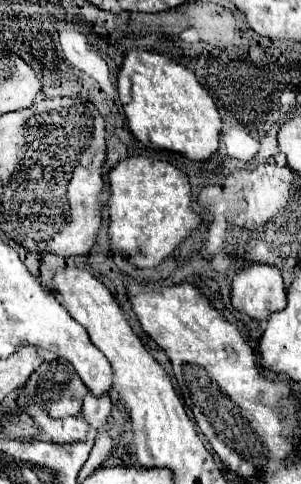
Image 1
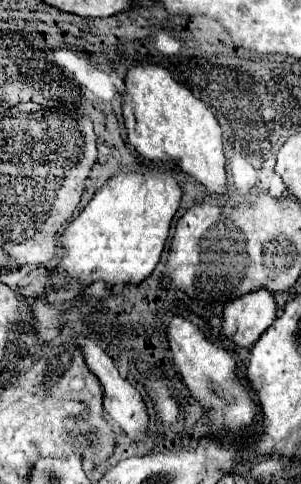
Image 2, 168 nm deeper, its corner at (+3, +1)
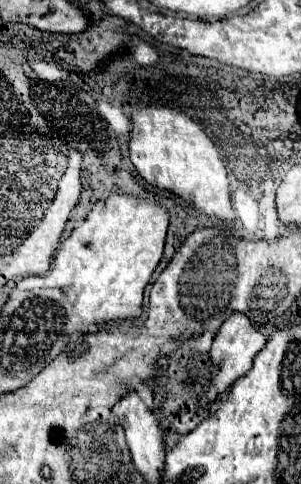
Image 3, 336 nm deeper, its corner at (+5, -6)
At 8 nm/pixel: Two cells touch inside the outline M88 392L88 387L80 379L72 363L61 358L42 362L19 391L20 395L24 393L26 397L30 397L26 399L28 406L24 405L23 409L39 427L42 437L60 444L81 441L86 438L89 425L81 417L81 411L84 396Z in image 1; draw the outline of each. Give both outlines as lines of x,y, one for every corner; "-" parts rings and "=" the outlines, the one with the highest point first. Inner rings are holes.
61,358
42,362
38,369
27,379
21,391
19,391
20,395
24,393
26,397
30,397
26,400
43,406
48,415
53,419
81,414
84,396
88,392
88,387
80,379
72,363
67,359
=
28,401
28,406
24,405
33,422
42,432
45,440
52,440
60,444
71,443
73,441
81,441
86,438
89,425
81,414
78,416
66,416
61,419
53,419
46,412
43,406
36,402

